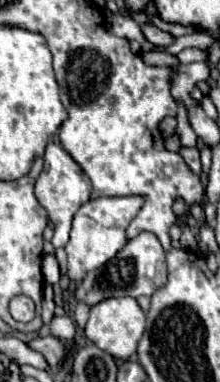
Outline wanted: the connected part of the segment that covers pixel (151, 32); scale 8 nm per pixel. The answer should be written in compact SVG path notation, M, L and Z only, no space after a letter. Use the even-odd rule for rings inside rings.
M143 25L143 27L141 27L141 31L143 31L145 39L147 39L149 43L153 43L153 45L169 47L169 45L173 45L173 43L175 43L175 37L173 37L171 33L161 31L161 29L157 29L155 25Z

